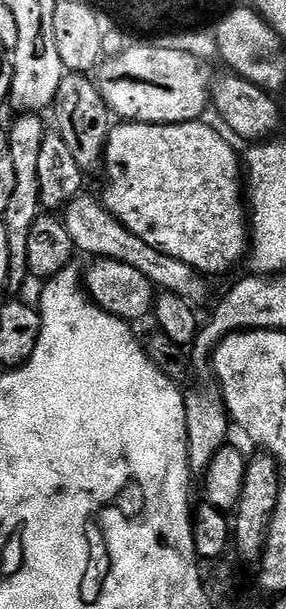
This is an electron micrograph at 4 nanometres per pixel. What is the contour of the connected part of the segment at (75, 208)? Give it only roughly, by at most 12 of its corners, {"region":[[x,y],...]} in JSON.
{"region":[[77,195],[63,220],[78,252],[139,269],[190,304],[200,270],[145,243],[100,198]]}

